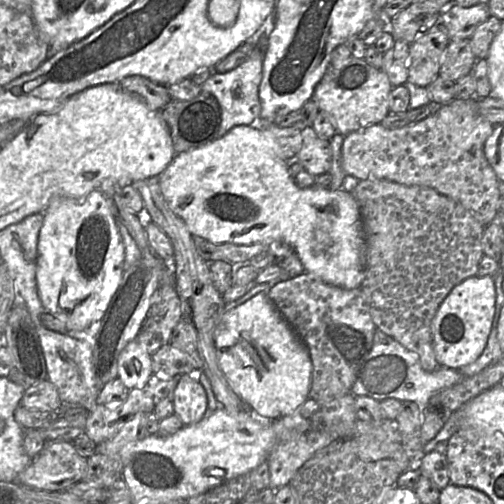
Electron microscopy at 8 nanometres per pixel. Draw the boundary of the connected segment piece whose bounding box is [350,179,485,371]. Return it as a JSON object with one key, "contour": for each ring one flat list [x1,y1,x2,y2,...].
{"contour":[[385,179,359,180,350,191,357,201,364,233,365,269,360,288,376,327,405,348,417,353,422,368,434,371,440,365,433,350,432,319,451,289,464,279,476,275,483,254,484,231,473,215,460,203,433,188,404,185]]}

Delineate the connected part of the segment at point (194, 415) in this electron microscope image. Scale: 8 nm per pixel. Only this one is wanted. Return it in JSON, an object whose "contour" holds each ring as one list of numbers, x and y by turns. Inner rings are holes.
{"contour":[[182,374,179,377,172,403,174,414,181,419,185,426,198,423,207,415,206,391,198,381,188,374]]}

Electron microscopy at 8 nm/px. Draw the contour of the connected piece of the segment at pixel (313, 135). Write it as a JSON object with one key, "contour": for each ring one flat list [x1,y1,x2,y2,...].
{"contour":[[311,126,302,127,301,135,302,145,296,159,313,176,328,172,331,165,330,140,319,136]]}

